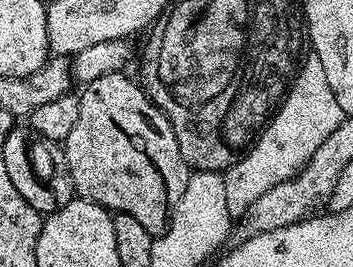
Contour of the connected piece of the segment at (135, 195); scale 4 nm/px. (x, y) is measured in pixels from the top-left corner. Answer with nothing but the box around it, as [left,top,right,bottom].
[62,72,190,236]

